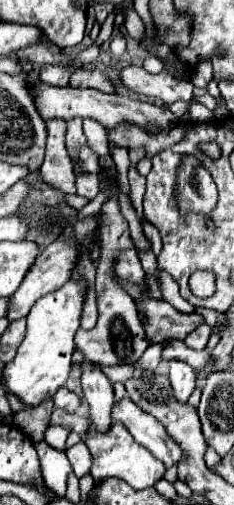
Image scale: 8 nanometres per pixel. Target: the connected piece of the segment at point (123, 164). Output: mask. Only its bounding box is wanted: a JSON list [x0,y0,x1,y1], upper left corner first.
[113,149,129,195]

